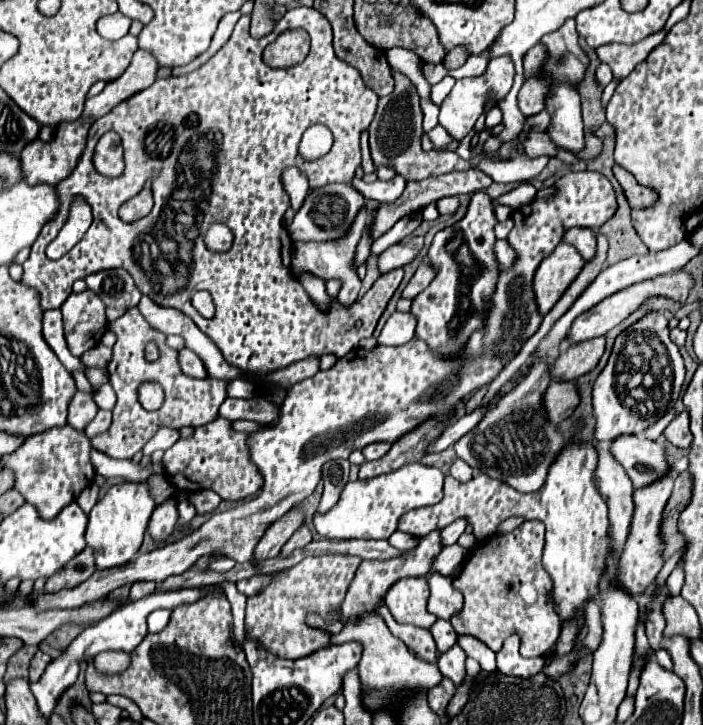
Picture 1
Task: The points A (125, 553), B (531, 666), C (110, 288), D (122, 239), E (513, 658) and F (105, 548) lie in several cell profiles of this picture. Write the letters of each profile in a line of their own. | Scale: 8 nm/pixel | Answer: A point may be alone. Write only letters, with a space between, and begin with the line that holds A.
A F
B E
C
D

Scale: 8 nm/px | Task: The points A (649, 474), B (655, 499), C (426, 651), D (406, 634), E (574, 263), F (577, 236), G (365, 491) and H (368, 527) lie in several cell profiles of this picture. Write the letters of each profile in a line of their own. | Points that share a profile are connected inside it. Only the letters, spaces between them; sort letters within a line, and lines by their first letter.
A
B
C D
E
F
G H

